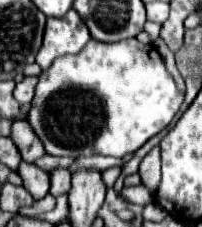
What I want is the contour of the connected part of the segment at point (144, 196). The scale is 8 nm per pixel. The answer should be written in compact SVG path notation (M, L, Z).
M139 184L139 186L133 186L133 188L125 188L121 192L121 196L125 200L129 200L133 204L141 204L141 206L145 206L145 204L149 204L153 200L153 194L145 184Z

